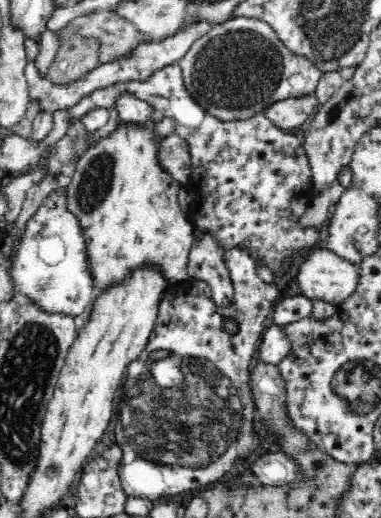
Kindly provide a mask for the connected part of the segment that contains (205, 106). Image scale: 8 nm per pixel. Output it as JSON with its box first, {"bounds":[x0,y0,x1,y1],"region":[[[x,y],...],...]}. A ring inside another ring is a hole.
{"bounds":[178,17,322,121],"region":[[[230,17],[230,20],[222,22],[222,24],[216,24],[212,26],[211,30],[205,35],[202,35],[198,40],[194,41],[192,48],[178,61],[180,67],[182,67],[183,83],[186,87],[187,93],[199,104],[200,109],[206,111],[208,114],[214,115],[216,118],[230,121],[231,119],[247,119],[252,118],[252,116],[258,113],[264,113],[264,111],[278,99],[297,97],[298,95],[303,95],[306,93],[311,93],[316,90],[319,78],[322,76],[322,71],[316,68],[312,64],[311,60],[306,57],[298,56],[283,44],[282,41],[276,36],[276,33],[269,25],[257,20],[257,18],[248,17]]]}

